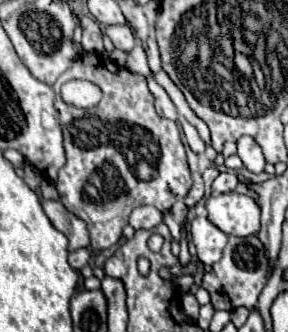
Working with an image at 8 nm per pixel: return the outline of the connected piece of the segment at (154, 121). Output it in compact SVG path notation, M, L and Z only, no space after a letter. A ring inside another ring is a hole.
M82 54L76 58L54 84L58 120L64 132L66 164L56 180L60 202L86 222L90 232L92 250L100 252L116 244L122 236L122 228L128 224L128 216L136 206L150 204L160 212L168 212L178 200L186 198L192 176L186 162L186 152L180 142L180 128L176 122L160 118L154 110L154 98L148 92L146 78L120 68L116 62L96 56ZM84 78L100 86L102 100L96 108L82 110L68 106L60 98L60 86L68 80ZM136 164L150 164L150 180L140 180ZM86 210L120 210L118 216L98 222Z

